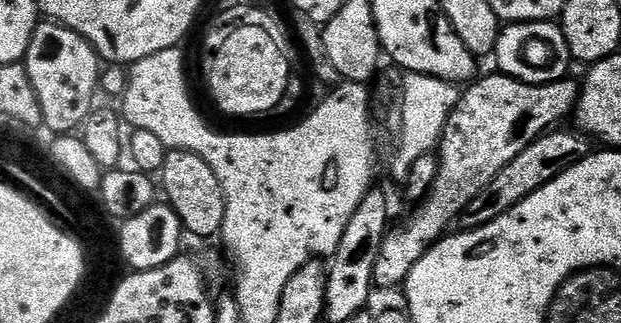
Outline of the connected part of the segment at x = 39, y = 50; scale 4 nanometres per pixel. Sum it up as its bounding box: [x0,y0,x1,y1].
[24,22,103,134]

